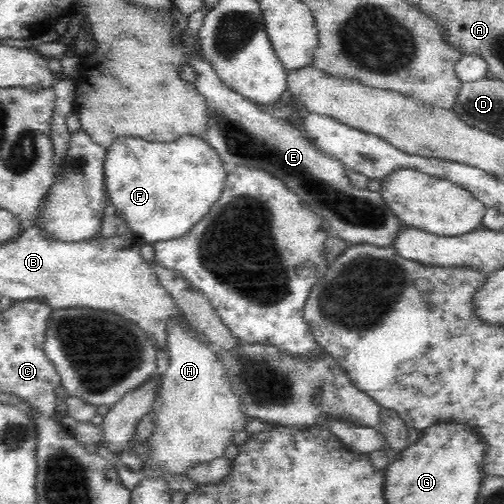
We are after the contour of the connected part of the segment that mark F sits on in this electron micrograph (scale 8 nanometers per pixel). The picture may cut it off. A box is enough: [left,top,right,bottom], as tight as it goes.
[105,134,227,243]

